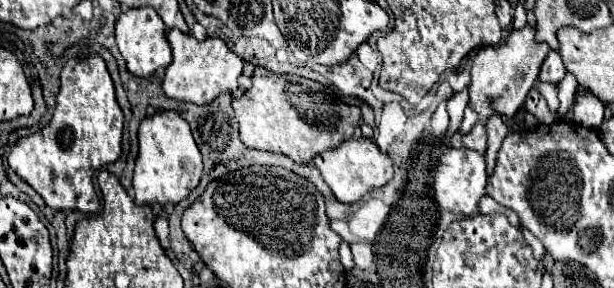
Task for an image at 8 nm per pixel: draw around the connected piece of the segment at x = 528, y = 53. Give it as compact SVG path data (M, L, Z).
M525 24L521 30L511 30L509 38L499 46L481 46L475 54L469 84L469 104L479 112L481 120L489 118L491 110L503 116L513 116L525 102L527 92L533 88L539 68L549 52L549 46L535 40L535 26Z

